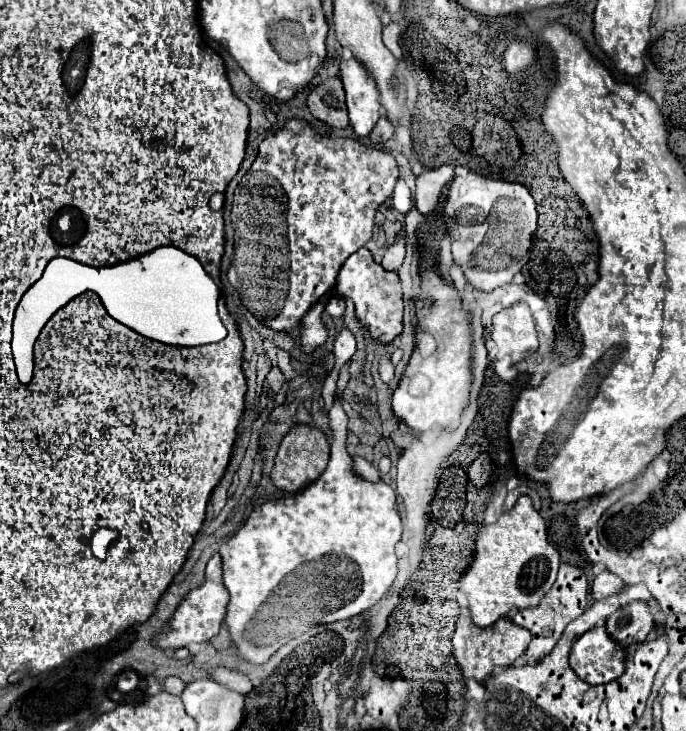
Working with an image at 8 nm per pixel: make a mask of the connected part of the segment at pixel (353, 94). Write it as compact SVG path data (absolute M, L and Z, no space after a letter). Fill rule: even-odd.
M353 57L341 61L341 77L347 93L351 127L357 137L369 137L369 133L381 117L379 91L375 87L375 81Z

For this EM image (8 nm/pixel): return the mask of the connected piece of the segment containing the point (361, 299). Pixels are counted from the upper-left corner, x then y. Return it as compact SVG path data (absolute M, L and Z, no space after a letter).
M361 247L343 263L335 293L341 297L349 297L355 303L355 317L363 327L367 327L369 335L379 343L391 343L403 331L403 293L401 281L397 273L385 271L379 263L373 261L369 249Z

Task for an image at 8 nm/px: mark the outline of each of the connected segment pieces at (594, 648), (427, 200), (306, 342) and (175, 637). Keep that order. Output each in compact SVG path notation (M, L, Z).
M595 625L575 641L569 663L589 685L605 685L623 675L625 651L607 635L603 625Z
M443 165L439 169L427 169L417 177L417 209L423 215L429 215L437 203L443 187L455 177L455 169L451 165Z
M325 295L321 301L317 301L309 313L301 319L301 345L305 353L311 353L317 345L323 345L327 339L327 329L321 323L321 313L327 305L329 295Z
M215 553L211 557L211 561L207 563L207 571L205 571L207 579L205 579L205 583L187 593L185 601L177 607L177 611L173 613L173 617L169 619L165 629L153 639L155 647L179 649L179 647L187 647L191 643L207 643L213 635L219 633L221 621L225 619L227 603L229 603L229 595L227 595L227 589L223 585L221 575L223 575L223 561L221 561L221 555Z

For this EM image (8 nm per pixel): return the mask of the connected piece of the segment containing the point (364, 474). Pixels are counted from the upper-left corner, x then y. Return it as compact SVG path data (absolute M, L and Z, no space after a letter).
M353 457L353 471L361 477L361 479L367 479L367 481L379 481L379 471L373 467L373 463L369 461L363 461L361 457Z

